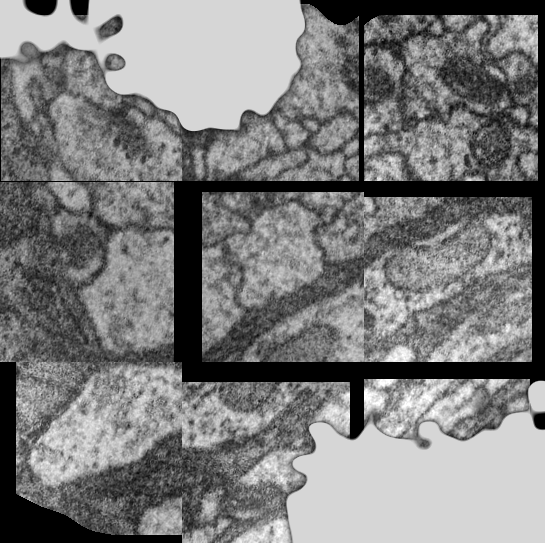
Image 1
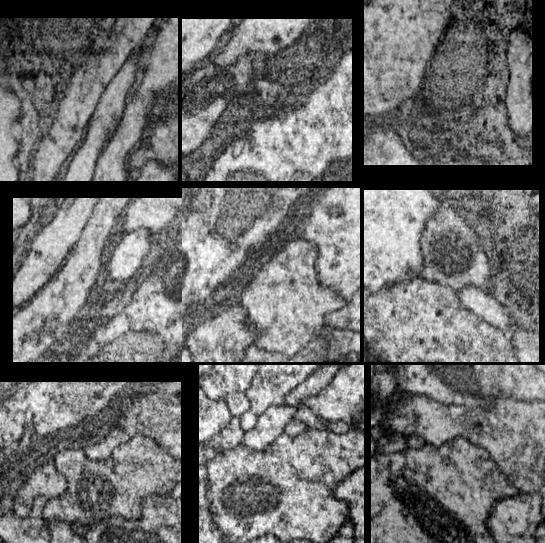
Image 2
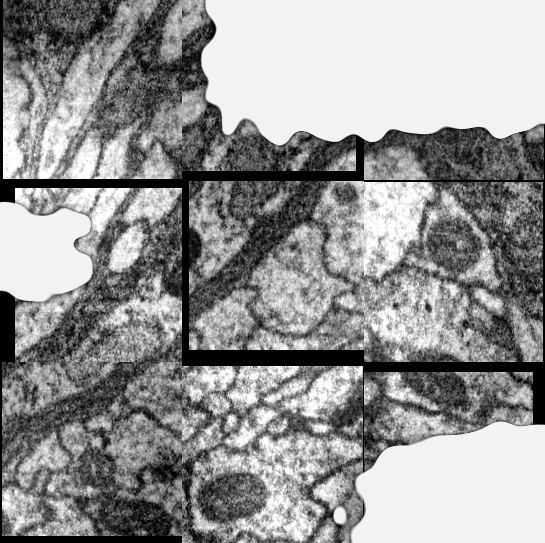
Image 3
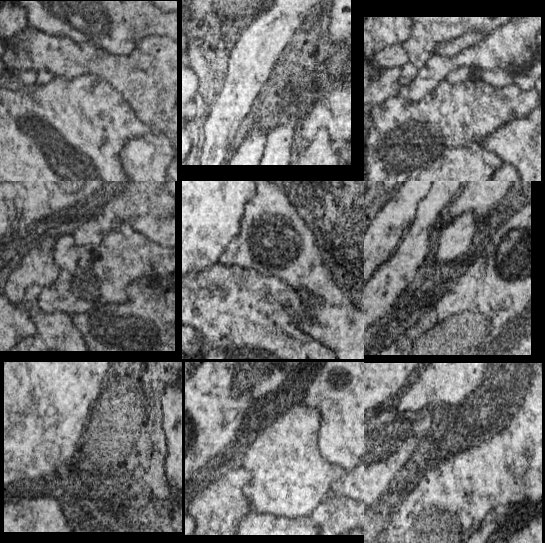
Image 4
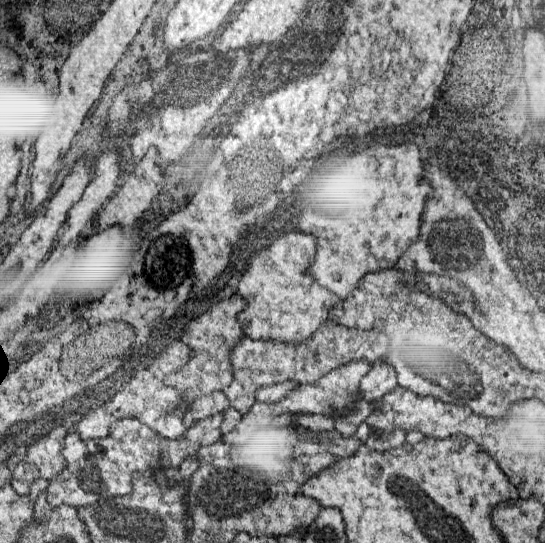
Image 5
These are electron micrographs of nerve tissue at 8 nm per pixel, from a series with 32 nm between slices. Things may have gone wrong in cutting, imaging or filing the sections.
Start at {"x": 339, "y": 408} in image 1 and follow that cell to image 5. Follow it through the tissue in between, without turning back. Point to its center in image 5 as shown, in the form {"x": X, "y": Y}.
{"x": 136, "y": 196}

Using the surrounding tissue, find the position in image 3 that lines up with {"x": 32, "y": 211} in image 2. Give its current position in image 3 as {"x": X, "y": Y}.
{"x": 35, "y": 202}

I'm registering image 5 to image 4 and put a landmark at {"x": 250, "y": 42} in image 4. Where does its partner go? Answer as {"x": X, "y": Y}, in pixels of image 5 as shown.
{"x": 81, "y": 59}

